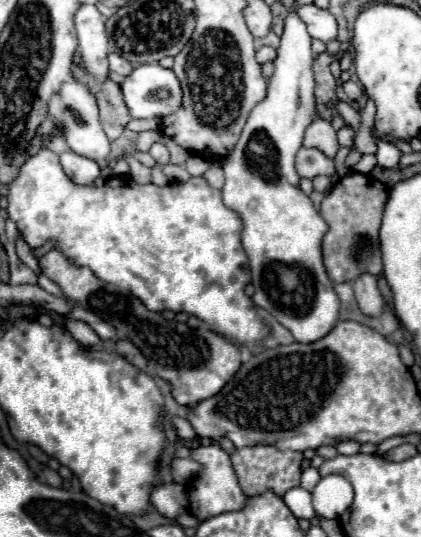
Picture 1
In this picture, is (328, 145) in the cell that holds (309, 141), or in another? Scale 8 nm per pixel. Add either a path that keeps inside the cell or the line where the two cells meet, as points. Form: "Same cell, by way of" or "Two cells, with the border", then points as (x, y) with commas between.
Same cell, by way of (319, 138)

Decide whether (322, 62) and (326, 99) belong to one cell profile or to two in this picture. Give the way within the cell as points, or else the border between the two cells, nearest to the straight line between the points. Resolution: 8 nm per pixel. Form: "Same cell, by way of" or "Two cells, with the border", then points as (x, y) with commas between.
Same cell, by way of (330, 81)

